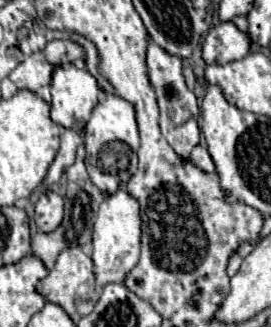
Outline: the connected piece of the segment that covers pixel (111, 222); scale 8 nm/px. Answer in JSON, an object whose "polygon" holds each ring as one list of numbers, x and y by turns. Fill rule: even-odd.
{"polygon":[[115,191,109,195,97,213,93,223,93,273,95,287,101,291,107,283,123,283,127,273,137,265,141,249,141,217,139,203,125,191]]}

